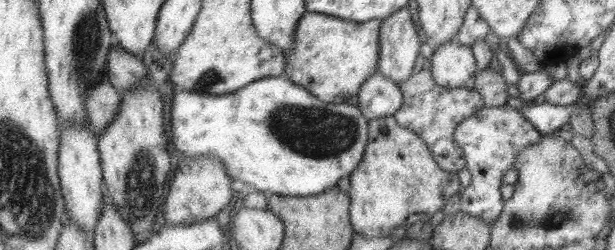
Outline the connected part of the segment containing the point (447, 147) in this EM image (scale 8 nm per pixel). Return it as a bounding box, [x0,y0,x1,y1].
[393,53,484,173]

